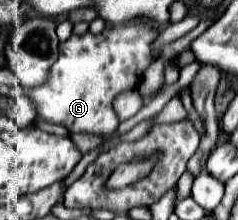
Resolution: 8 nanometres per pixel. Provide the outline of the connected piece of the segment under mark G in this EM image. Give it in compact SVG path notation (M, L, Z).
M133 22L133 26L109 26L103 34L71 36L59 46L59 58L51 66L49 82L27 92L37 104L37 116L47 122L65 126L73 134L91 134L107 138L117 132L119 118L111 106L113 96L125 88L135 88L143 70L151 64L151 42L155 30L149 22Z

